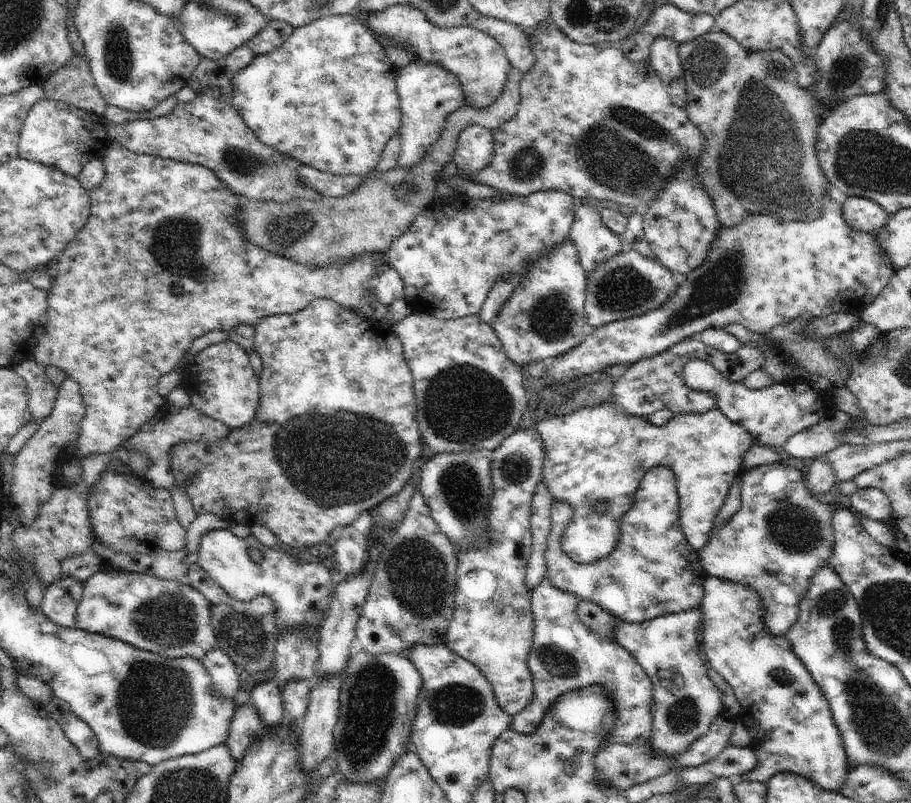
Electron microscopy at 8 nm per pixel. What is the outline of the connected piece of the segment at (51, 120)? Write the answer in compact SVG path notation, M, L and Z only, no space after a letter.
M42 98L32 106L22 125L17 156L57 168L66 176L76 179L84 165L91 160L102 159L109 146L102 120L104 116L96 113Z

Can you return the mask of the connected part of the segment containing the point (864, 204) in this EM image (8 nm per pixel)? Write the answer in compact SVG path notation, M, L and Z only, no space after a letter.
M847 197L842 209L842 218L852 230L872 235L888 222L890 216L877 202L860 197Z

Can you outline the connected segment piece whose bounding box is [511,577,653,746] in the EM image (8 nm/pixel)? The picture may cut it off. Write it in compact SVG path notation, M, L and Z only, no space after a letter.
M547 577L532 592L531 609L534 619L534 646L530 649L527 660L528 668L533 676L533 697L526 708L513 717L512 728L519 733L533 733L554 702L558 702L561 694L578 689L584 689L592 685L602 685L607 693L612 693L615 711L617 712L617 723L611 736L605 741L607 746L614 743L631 745L650 741L653 725L651 704L653 686L651 678L646 676L646 671L638 664L638 661L618 642L610 641L606 637L597 635L582 623L576 614L579 600L571 594L554 588Z

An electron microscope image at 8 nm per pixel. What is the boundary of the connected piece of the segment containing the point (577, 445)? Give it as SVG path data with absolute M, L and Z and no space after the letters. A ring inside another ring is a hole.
M612 403L582 407L571 413L560 414L547 421L540 421L535 429L545 446L543 478L555 501L569 502L575 515L563 532L563 551L579 563L591 563L610 554L618 542L619 520L634 504L635 496L644 475L652 468L662 465L672 469L677 480L680 522L686 540L699 551L708 544L716 515L726 502L730 487L741 468L741 462L754 438L738 423L733 423L718 407L706 414L678 415L664 426L656 426L649 419L632 416ZM605 501L605 511L595 511L595 505Z

